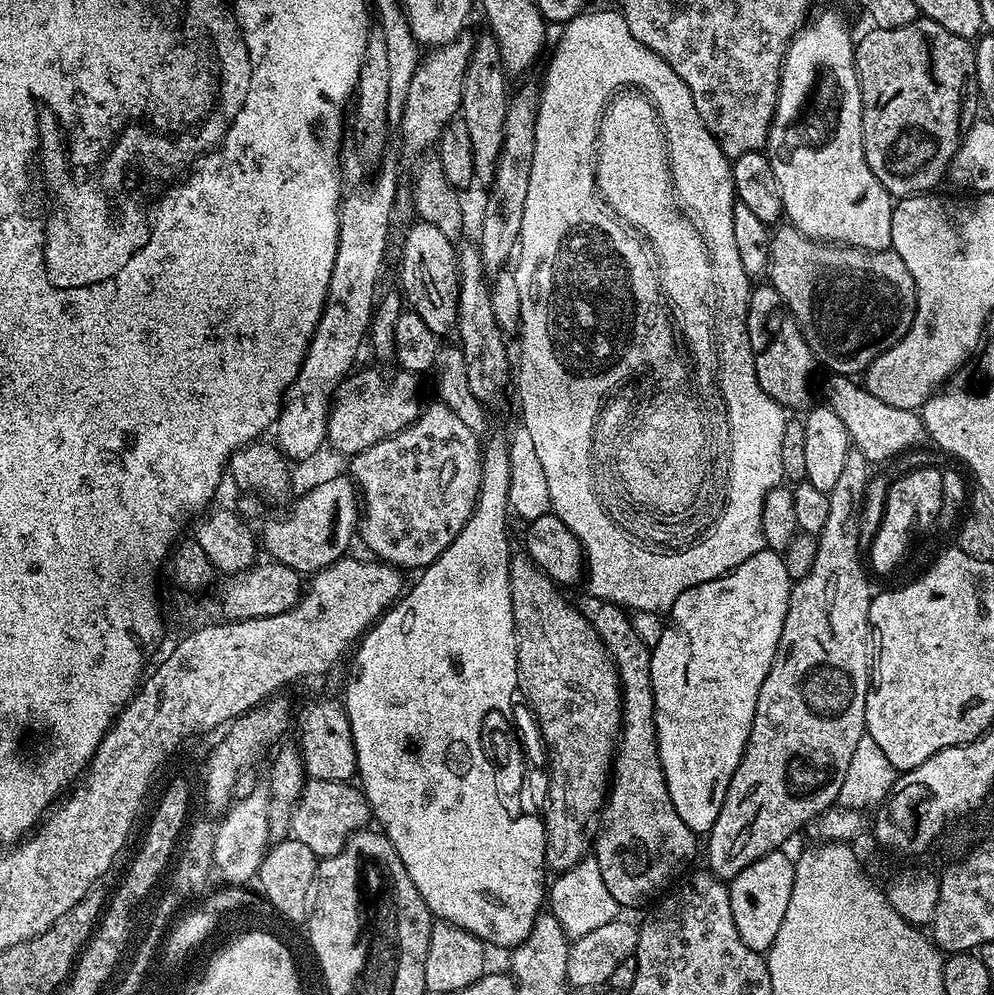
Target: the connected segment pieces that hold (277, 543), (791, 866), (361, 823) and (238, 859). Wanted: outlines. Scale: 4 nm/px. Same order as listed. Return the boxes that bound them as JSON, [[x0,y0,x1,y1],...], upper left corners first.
[[260,475,359,576],[728,850,796,954],[289,779,371,860],[211,782,272,886]]

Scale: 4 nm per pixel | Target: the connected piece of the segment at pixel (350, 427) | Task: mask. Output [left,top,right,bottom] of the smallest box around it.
[327,368,422,458]

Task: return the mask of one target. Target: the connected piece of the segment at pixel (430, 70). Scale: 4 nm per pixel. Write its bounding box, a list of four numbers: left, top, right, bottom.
[398,34,472,154]

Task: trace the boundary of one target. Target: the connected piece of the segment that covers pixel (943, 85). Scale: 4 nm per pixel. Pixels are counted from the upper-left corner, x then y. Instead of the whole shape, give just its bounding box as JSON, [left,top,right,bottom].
[856,18,976,198]

